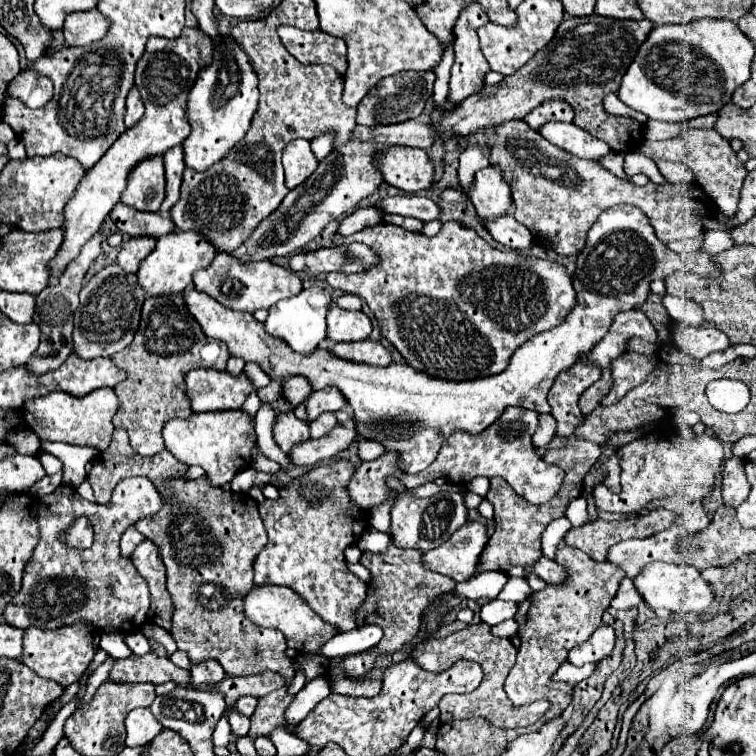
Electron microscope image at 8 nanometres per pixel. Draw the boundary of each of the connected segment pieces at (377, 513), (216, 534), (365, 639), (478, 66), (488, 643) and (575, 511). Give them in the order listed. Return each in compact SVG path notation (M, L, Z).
M394 491L390 501L384 501L382 505L376 505L376 507L370 511L370 525L372 525L374 529L384 531L384 533L388 531L388 527L390 527L390 505L396 501L396 497L398 497L398 493Z
M116 429L112 443L106 451L98 455L94 461L94 467L88 473L88 481L94 489L94 495L98 503L106 503L112 497L114 487L118 481L128 479L128 477L148 477L154 481L158 493L164 499L164 507L140 519L136 523L136 529L150 541L154 541L160 549L160 557L166 565L166 575L168 575L168 591L172 595L172 601L176 605L174 619L172 619L172 629L170 635L178 643L178 649L186 651L192 663L200 663L206 659L214 659L222 665L228 677L240 677L240 675L254 675L262 671L274 671L286 677L290 683L294 679L294 669L292 661L286 657L286 639L282 633L274 629L264 629L258 625L252 625L250 619L244 617L244 601L242 595L246 595L254 583L252 583L252 563L256 555L262 551L266 545L266 529L262 525L262 519L258 515L258 503L252 501L250 495L246 493L234 493L234 491L224 491L222 487L210 485L210 481L202 475L198 479L186 479L186 463L178 461L168 449L156 453L154 457L142 457L138 455L128 441L126 429Z
M362 625L356 627L354 631L338 633L336 637L332 637L328 643L324 643L320 655L328 659L340 655L356 655L366 649L372 649L374 645L378 645L380 639L382 639L382 629L378 629L378 625Z
M474 3L474 5L468 5L460 13L460 17L458 17L456 25L454 25L454 35L456 35L456 43L454 43L456 53L454 53L454 57L456 59L454 59L454 65L452 65L450 95L448 95L448 101L454 103L454 105L464 101L468 95L474 95L476 91L480 91L482 85L484 85L484 75L490 71L490 67L484 61L484 55L482 55L482 51L478 47L478 35L476 35L476 29L486 25L486 23L488 23L488 15L482 11L482 7L478 3Z
M484 623L478 625L470 625L462 631L456 631L444 639L426 639L426 641L418 641L412 643L410 647L410 657L412 661L423 669L440 673L450 668L454 661L458 659L472 659L476 663L482 665L484 669L484 679L482 683L472 691L472 693L464 693L464 695L446 695L440 699L438 707L440 707L440 721L448 723L448 721L456 721L456 719L470 719L470 717L484 717L488 721L492 721L494 725L502 727L502 729L514 729L514 727L526 727L536 723L548 709L546 701L536 701L530 705L522 705L518 709L514 709L512 701L508 699L506 691L504 691L504 679L510 673L510 669L514 667L516 661L516 649L510 643L510 639L500 639L494 637L490 633L490 627Z
M576 497L574 501L570 501L568 507L566 507L566 517L570 519L570 523L572 523L574 529L576 527L582 527L586 523L586 519L588 519L586 499L584 497Z

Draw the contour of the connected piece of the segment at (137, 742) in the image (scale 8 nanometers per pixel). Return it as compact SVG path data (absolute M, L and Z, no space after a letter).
M134 709L126 717L126 745L142 747L150 743L162 731L160 721L152 715L150 709Z

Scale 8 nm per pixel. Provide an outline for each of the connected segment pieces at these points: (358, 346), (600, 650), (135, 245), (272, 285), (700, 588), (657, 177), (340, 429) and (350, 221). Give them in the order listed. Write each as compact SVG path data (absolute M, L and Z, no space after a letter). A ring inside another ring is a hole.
M364 339L358 343L336 343L332 347L332 353L342 359L356 361L356 363L368 363L368 365L390 365L392 363L390 351L380 341L372 341L372 339Z
M600 625L582 645L576 645L568 653L568 661L574 665L598 663L602 657L608 657L614 647L614 629L608 625Z
M132 237L128 239L120 253L118 253L118 265L122 269L126 269L126 273L136 273L138 271L138 265L142 263L142 259L154 249L156 245L156 239L154 237Z
M218 253L212 265L194 273L192 281L198 291L210 295L220 305L234 311L246 311L246 313L254 313L256 309L270 309L276 301L294 297L302 291L302 281L296 277L294 271L274 265L272 261L240 263L240 261L234 261L230 253Z
M648 563L636 577L634 587L642 595L642 599L652 609L668 609L668 611L682 611L682 613L704 613L712 601L712 589L702 579L700 571L692 565L670 565L670 563Z
M642 151L626 153L626 155L624 155L623 169L624 173L629 177L636 175L636 173L642 173L642 175L646 175L652 183L666 183L664 177L660 175L656 163L654 163L650 157L646 157Z
M336 425L336 429L332 429L328 435L320 439L308 439L308 441L296 443L290 451L290 461L296 467L302 467L302 465L312 467L318 461L328 461L336 453L342 453L354 439L356 439L354 427L346 429L344 425Z
M374 207L356 209L354 213L346 215L340 221L336 233L342 235L342 237L348 237L348 235L352 235L352 233L364 229L364 227L372 227L372 225L378 225L378 223L382 223L382 215L378 213L378 209L374 209Z

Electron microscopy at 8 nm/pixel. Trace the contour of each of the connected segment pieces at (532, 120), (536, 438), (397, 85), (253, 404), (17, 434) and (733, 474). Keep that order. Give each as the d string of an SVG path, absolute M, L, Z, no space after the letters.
M548 99L542 105L538 105L536 109L532 109L524 121L532 127L532 129L540 129L544 123L548 121L572 121L574 111L572 107L562 101L562 99Z
M540 415L538 429L536 429L536 433L532 435L534 445L538 445L538 447L546 447L546 445L550 443L550 439L554 437L554 425L556 425L556 421L554 421L552 415Z
M398 73L394 77L386 77L380 81L358 105L358 123L360 125L394 125L404 123L408 119L416 119L428 97L432 97L434 73Z
M252 393L250 397L247 397L246 403L240 407L246 415L250 415L252 419L256 417L256 413L258 413L258 409L260 409L260 399L258 399L258 395L256 393Z
M14 431L6 437L6 443L12 445L18 453L22 455L36 455L40 451L40 441L38 441L38 435L32 433L32 431Z
M730 457L724 461L722 469L722 497L726 505L738 507L750 493L750 483L744 473L744 461L740 457Z

